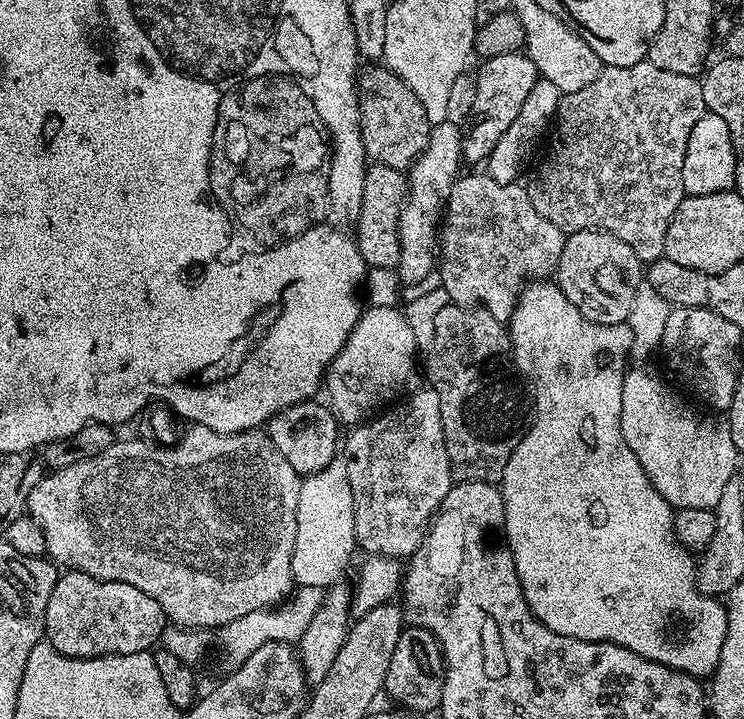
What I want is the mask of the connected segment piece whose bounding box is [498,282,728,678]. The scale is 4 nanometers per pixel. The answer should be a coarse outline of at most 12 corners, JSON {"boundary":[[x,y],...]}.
{"boundary":[[532,282],[504,539],[554,634],[713,675],[728,609],[622,434],[632,331]]}

